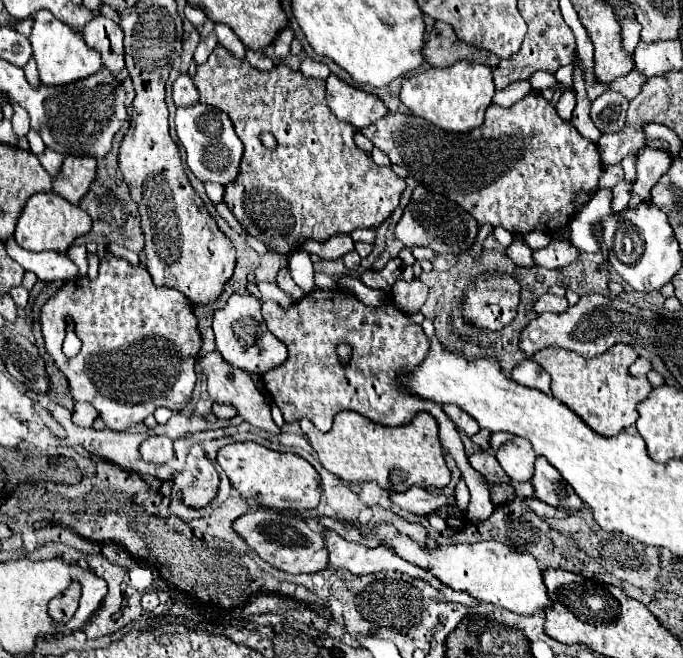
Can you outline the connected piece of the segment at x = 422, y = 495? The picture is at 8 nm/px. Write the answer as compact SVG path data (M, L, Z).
M413 486L409 488L407 492L403 494L391 494L391 500L413 512L413 514L421 514L421 516L427 516L431 512L437 512L439 508L443 506L449 506L455 502L455 496L443 496L443 494L435 494L435 492L427 492L425 488L419 488L419 486Z

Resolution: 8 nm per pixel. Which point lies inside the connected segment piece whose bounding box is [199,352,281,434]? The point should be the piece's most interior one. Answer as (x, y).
(228, 385)

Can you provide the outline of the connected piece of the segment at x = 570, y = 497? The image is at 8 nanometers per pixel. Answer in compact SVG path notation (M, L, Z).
M541 456L535 462L535 474L533 474L531 484L535 486L537 498L541 502L547 502L549 506L565 508L565 510L583 508L581 498L571 490L571 486L567 486L567 482L563 482L559 472Z

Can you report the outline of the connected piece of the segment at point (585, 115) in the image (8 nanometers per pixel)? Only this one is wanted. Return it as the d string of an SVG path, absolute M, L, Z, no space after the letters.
M575 58L575 92L577 92L577 106L573 110L571 124L579 130L581 136L585 136L591 142L597 142L601 138L601 132L593 126L589 118L589 98L585 94L585 82L583 82L583 64Z

